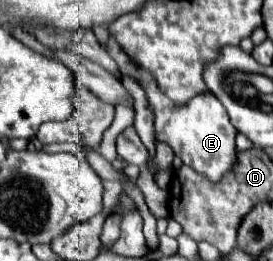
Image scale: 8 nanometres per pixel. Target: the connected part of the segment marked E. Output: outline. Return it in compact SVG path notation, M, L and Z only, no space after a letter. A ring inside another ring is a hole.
M109 37L105 51L115 59L121 75L135 79L143 87L147 101L149 101L149 107L153 111L155 139L167 143L185 165L193 167L201 175L207 175L213 181L221 179L221 175L225 175L225 171L229 171L229 167L233 167L235 149L237 149L235 147L237 131L229 123L229 117L225 115L225 107L221 107L221 101L211 93L201 93L201 95L193 97L189 103L177 105L157 87L157 81L149 71L141 69L137 63L133 63L127 57L127 53L117 45L117 41L113 37Z

